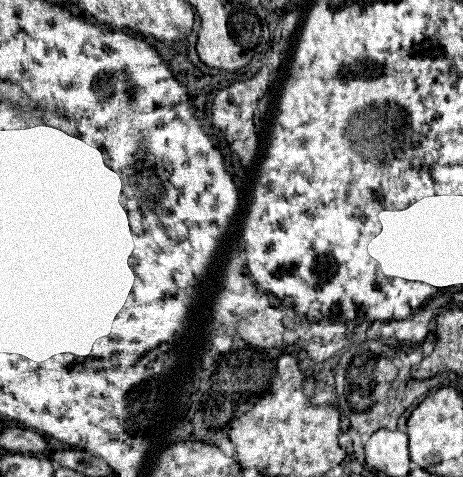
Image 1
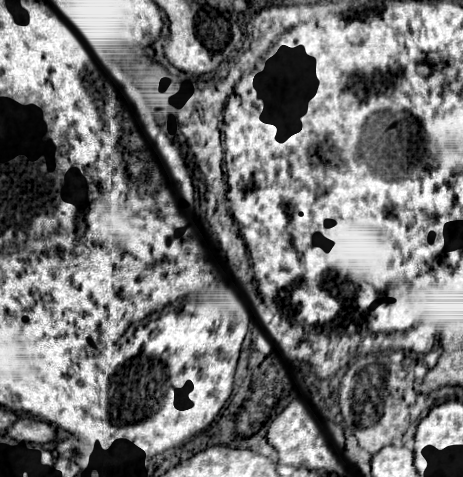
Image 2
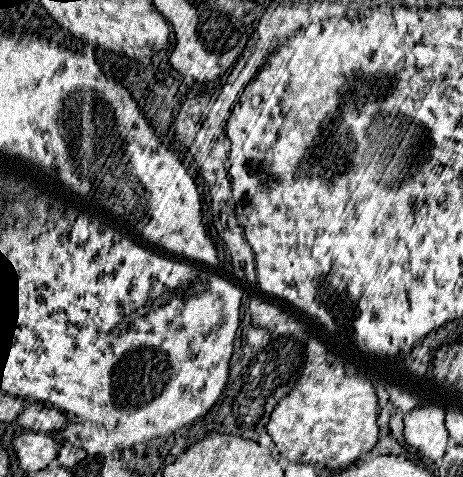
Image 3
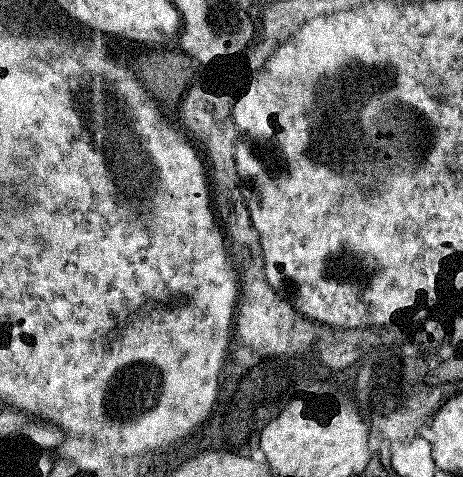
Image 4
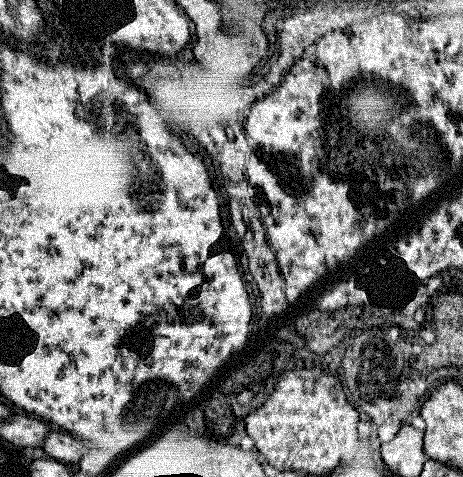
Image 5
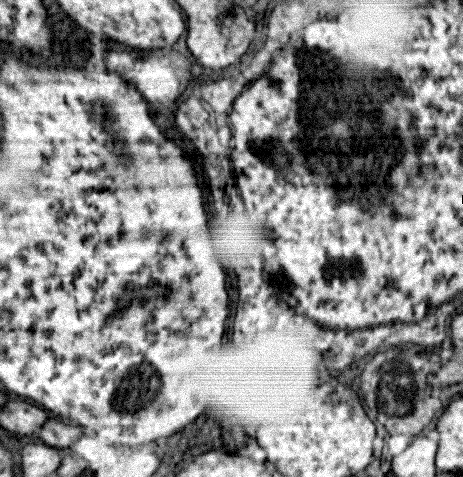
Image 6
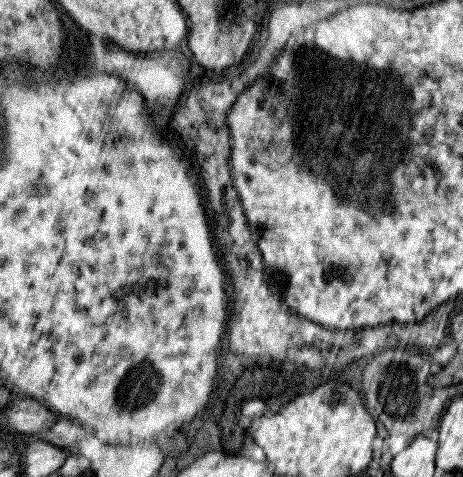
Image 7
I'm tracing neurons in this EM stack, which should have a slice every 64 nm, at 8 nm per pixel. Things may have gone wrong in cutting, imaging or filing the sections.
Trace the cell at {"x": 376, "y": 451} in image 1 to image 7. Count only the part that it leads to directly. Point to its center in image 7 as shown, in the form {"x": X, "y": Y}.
{"x": 415, "y": 469}

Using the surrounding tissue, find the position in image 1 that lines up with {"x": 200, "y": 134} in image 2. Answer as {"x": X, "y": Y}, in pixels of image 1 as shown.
{"x": 235, "y": 130}

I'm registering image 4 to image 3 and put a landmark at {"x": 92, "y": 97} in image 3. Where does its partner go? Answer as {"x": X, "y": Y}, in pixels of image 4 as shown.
{"x": 102, "y": 77}

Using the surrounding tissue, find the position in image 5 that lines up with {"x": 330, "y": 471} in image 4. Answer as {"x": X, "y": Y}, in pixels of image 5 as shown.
{"x": 319, "y": 460}

